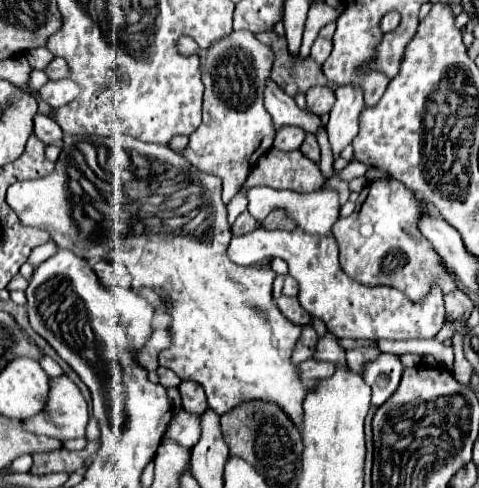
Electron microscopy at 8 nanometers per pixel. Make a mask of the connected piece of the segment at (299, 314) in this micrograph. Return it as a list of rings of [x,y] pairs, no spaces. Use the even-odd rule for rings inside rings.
[[[281,296],[281,298],[277,300],[277,308],[279,308],[281,314],[283,314],[289,322],[293,322],[293,324],[299,324],[299,326],[311,324],[311,316],[301,308],[301,304],[299,304],[297,298]]]

